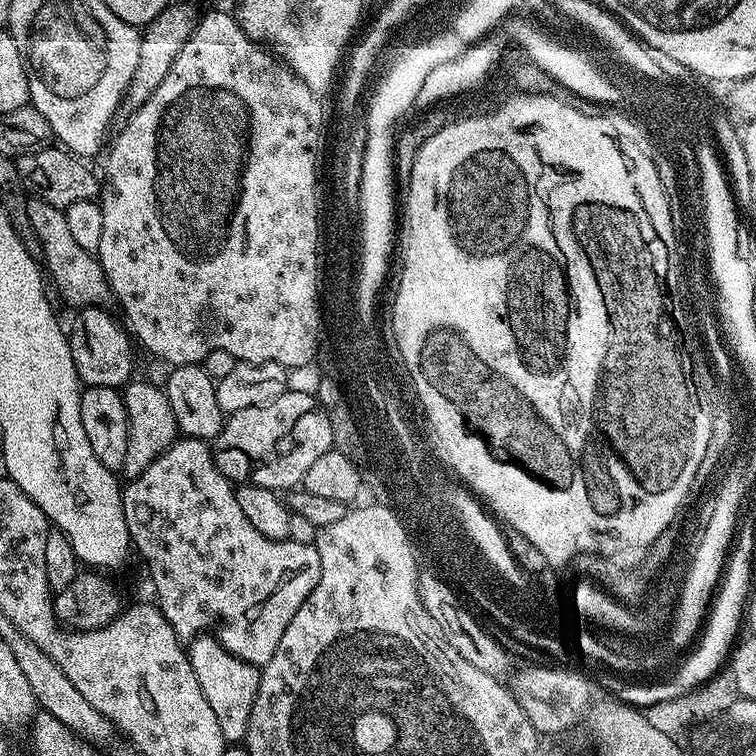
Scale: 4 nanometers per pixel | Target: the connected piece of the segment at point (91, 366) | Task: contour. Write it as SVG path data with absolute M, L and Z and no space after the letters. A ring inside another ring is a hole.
M89 306L79 309L75 313L77 316L72 320L72 329L69 327L66 335L81 385L89 388L120 390L134 376L134 372L132 372L132 344L134 348L134 340L129 329L119 319L116 321L107 312L108 310L104 306Z

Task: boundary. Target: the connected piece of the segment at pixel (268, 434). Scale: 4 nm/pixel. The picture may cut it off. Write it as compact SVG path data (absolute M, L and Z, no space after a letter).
M289 391L274 402L231 413L211 445L218 470L233 485L253 484L273 490L303 485L306 470L333 448L330 418L317 397Z

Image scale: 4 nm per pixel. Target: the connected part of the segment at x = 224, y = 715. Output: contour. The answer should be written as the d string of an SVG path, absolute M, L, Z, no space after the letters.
M211 634L197 636L187 645L186 651L190 666L198 678L198 686L202 686L202 694L206 702L210 702L210 710L214 710L214 718L218 720L225 741L243 741L248 732L250 710L258 694L261 669L227 652Z

